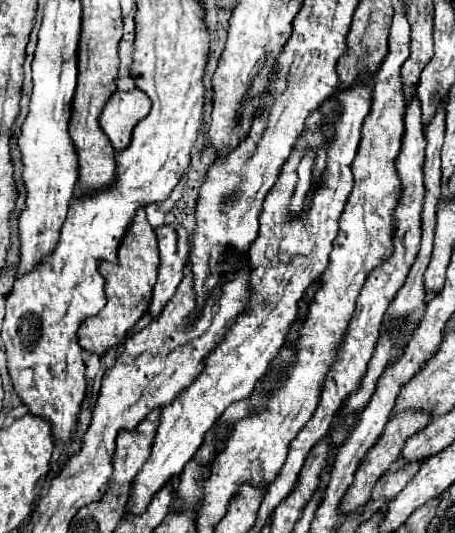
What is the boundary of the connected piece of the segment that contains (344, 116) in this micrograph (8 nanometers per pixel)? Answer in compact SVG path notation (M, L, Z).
M363 77L363 81L351 89L345 89L337 95L343 105L343 113L337 117L329 117L331 127L335 129L335 137L327 145L327 169L323 173L323 181L313 195L311 211L301 211L297 217L289 217L289 201L293 197L293 189L297 183L297 165L311 145L317 149L323 145L323 115L317 111L311 113L307 125L295 143L289 159L285 161L281 175L273 189L269 191L263 211L259 215L259 237L253 241L249 249L249 301L245 311L237 317L237 321L229 327L223 341L205 357L203 371L199 377L183 389L181 395L175 397L171 405L161 407L157 435L151 447L151 455L143 469L133 479L127 513L141 515L145 513L153 495L167 485L173 477L179 477L183 467L195 457L197 449L203 443L205 433L219 421L223 411L241 399L247 399L255 385L269 371L271 361L277 357L279 349L285 343L285 337L299 317L299 303L305 297L305 291L313 285L315 279L325 271L329 263L329 253L333 247L333 239L339 231L339 217L345 201L353 189L353 173L351 163L357 155L357 145L361 141L361 125L369 113L373 93L373 77Z

